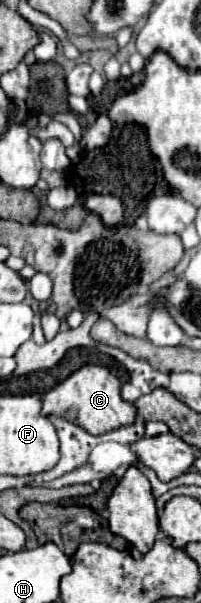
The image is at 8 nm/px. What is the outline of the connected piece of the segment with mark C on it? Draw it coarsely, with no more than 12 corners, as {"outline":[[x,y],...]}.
{"outline":[[85,364],[43,396],[55,414],[97,436],[133,424],[109,368]]}

